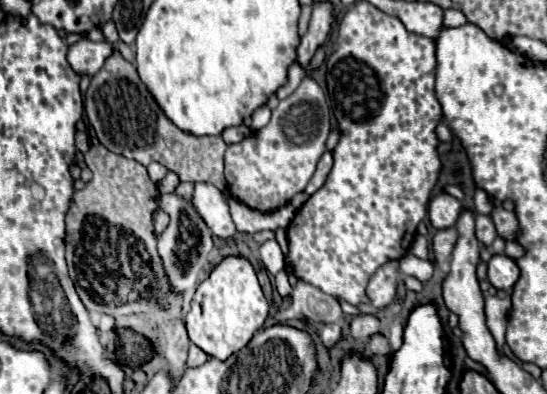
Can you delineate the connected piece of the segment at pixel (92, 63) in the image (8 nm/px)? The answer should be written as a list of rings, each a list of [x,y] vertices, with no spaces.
[[[80,39],[72,45],[68,45],[68,63],[72,65],[72,69],[82,77],[82,75],[94,75],[102,63],[106,61],[106,57],[112,53],[114,45],[102,41],[102,43],[94,43],[88,39]]]

